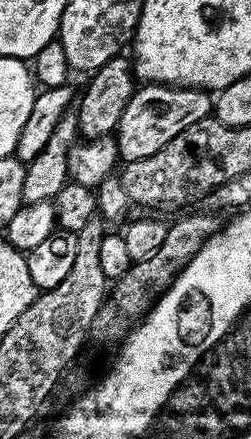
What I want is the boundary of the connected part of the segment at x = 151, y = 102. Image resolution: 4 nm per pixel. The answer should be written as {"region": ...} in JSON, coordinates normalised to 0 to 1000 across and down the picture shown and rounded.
{"region":[[[625,187],[558,194],[530,210],[498,255],[454,301],[458,326],[474,337],[478,362],[494,371],[578,364],[610,346],[641,346],[689,310],[721,310],[737,292],[817,273],[849,251],[849,223],[829,207],[773,205],[749,196],[653,196]]]}

